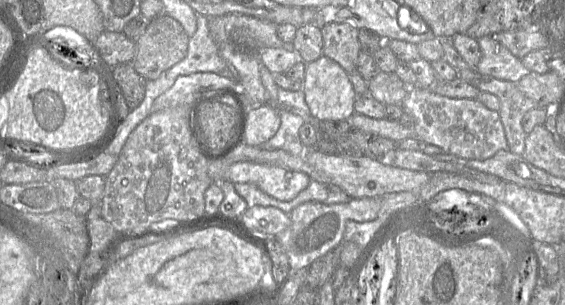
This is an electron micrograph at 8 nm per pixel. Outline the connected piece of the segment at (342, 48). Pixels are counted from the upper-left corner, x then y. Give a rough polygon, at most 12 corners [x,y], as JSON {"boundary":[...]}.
{"boundary":[[348,23],[321,26],[323,55],[356,72],[358,31]]}

